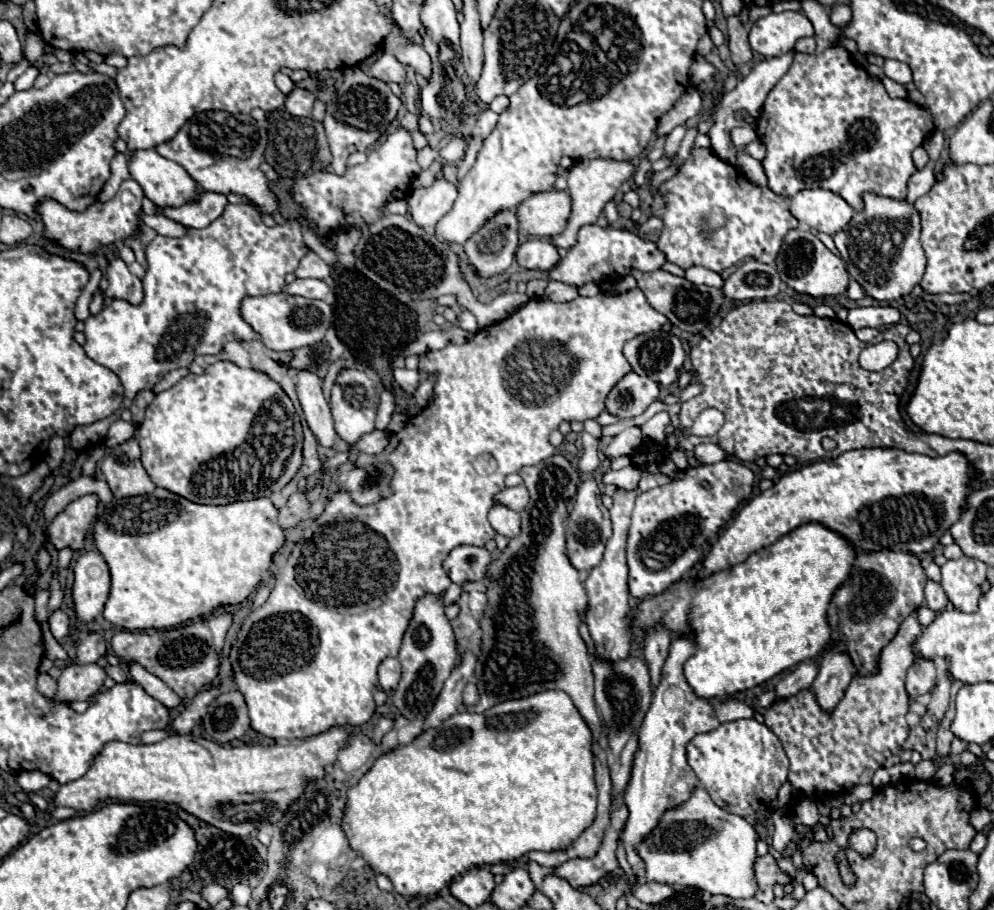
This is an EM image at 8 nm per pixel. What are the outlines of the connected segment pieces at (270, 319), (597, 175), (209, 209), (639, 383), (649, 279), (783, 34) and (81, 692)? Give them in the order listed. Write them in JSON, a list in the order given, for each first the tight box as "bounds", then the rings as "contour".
[{"bounds":[240,294,332,350],"contour":[[[266,294],[266,296],[246,296],[240,306],[242,318],[260,336],[270,350],[296,350],[302,346],[312,346],[320,342],[330,328],[332,308],[322,300],[310,300],[302,296],[288,294]]]},{"bounds":[554,158,634,250],"contour":[[[594,158],[594,160],[586,160],[586,162],[578,162],[570,174],[568,174],[568,194],[572,198],[572,214],[570,214],[570,224],[566,226],[566,230],[554,238],[558,248],[570,250],[576,244],[576,236],[578,230],[584,224],[596,224],[606,202],[614,198],[614,194],[618,192],[618,188],[628,182],[634,174],[634,164],[630,160],[614,160],[614,158]]]},{"bounds":[142,192,228,228],"contour":[[[204,192],[196,204],[184,204],[184,208],[156,208],[155,204],[144,197],[142,201],[143,211],[147,215],[164,215],[186,228],[206,228],[210,226],[226,208],[228,200],[214,192]]]},{"bounds":[606,372,658,418],"contour":[[[628,372],[608,394],[606,410],[618,418],[634,418],[642,414],[658,398],[658,384],[648,376]]]},{"bounds":[638,270,724,334],"contour":[[[664,270],[646,272],[642,280],[638,280],[638,288],[646,294],[646,300],[654,310],[662,312],[676,328],[688,334],[700,334],[712,322],[712,318],[718,314],[720,306],[724,304],[724,292],[720,288],[694,286],[692,282],[672,276]]]},{"bounds":[750,12,814,58],"contour":[[[770,12],[752,24],[750,46],[754,52],[772,58],[794,50],[794,44],[804,36],[814,36],[812,22],[804,12]]]},{"bounds":[54,662,108,704],"contour":[[[68,662],[68,666],[62,670],[62,676],[58,678],[58,694],[54,700],[66,704],[72,700],[88,700],[102,688],[106,678],[108,674],[100,664]]]}]

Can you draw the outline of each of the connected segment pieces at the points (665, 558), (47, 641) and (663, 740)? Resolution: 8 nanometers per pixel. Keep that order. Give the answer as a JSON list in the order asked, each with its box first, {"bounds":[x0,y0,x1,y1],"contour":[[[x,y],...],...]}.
[{"bounds":[628,460,754,600],"contour":[[[722,460],[710,466],[700,464],[696,468],[688,468],[684,474],[686,476],[682,476],[680,480],[672,480],[670,484],[646,490],[636,498],[636,506],[632,510],[632,524],[628,532],[628,568],[630,568],[628,586],[630,594],[638,600],[664,592],[670,584],[678,582],[684,574],[688,574],[706,552],[708,542],[712,542],[712,538],[716,540],[726,520],[730,520],[734,510],[752,494],[754,484],[752,470],[734,460]]]},{"bounds":[41,620,68,662],"contour":[[[48,620],[41,623],[41,628],[42,638],[44,640],[45,656],[52,661],[59,659],[68,662],[68,654],[50,632]]]},{"bounds":[622,632,752,884],"contour":[[[692,632],[672,634],[666,662],[662,666],[660,682],[654,688],[650,708],[640,724],[638,752],[634,754],[632,772],[628,786],[624,790],[624,804],[628,808],[628,818],[622,828],[622,842],[626,848],[626,858],[632,866],[628,884],[636,884],[636,878],[646,872],[644,860],[638,854],[642,840],[658,826],[666,810],[682,806],[698,786],[694,770],[686,764],[686,744],[702,732],[712,732],[724,722],[752,718],[752,708],[738,698],[728,698],[722,702],[700,698],[684,678],[684,662],[696,654],[696,642]]]}]

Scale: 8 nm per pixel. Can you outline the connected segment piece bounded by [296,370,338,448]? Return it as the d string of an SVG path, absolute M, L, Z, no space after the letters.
M302 370L302 372L298 372L296 392L298 392L298 400L302 404L306 422L310 426L312 434L316 436L318 444L324 448L334 448L338 434L334 430L330 406L322 394L322 380L316 374Z

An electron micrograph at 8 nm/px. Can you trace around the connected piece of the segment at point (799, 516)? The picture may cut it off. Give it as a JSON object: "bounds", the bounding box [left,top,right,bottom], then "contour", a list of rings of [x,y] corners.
{"bounds":[696,448,972,580],"contour":[[[862,448],[834,460],[820,460],[784,474],[772,488],[744,502],[728,522],[710,552],[698,564],[696,578],[704,580],[720,570],[742,564],[756,550],[806,522],[820,522],[848,538],[858,550],[930,552],[938,538],[958,520],[972,470],[964,454],[930,458],[896,448]]]}

